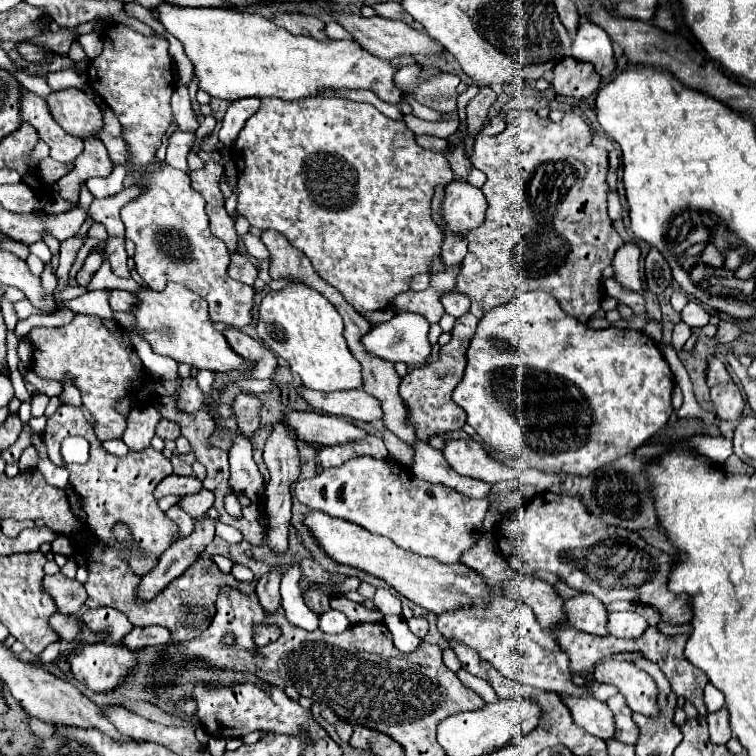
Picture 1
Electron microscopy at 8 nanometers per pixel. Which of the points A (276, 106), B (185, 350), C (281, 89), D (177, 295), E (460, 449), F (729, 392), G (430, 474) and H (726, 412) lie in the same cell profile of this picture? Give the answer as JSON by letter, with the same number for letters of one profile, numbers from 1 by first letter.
{"A":1,"B":2,"C":3,"D":2,"E":4,"F":5,"G":6,"H":5}

